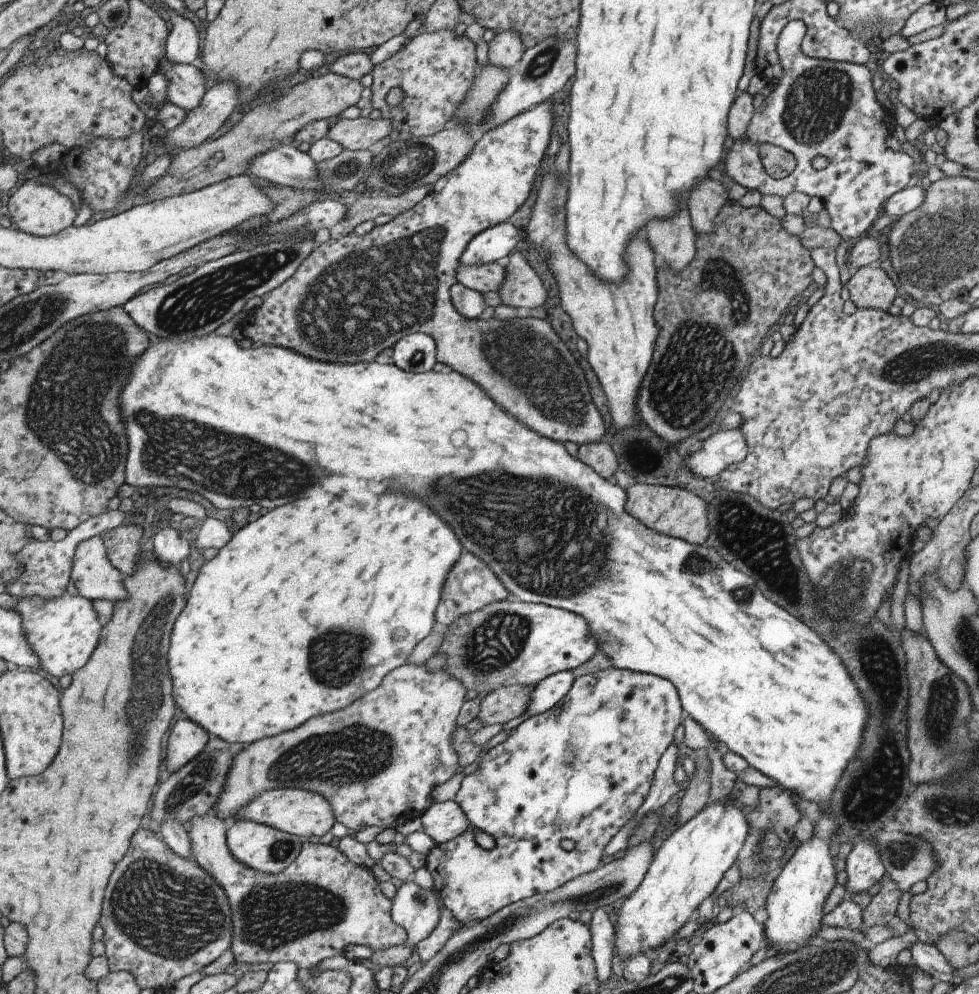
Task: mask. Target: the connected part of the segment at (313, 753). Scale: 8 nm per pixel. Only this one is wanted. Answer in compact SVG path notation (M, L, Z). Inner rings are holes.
M401 665L387 673L381 682L369 692L360 696L355 702L351 702L347 708L337 710L337 712L329 712L329 714L321 714L315 718L309 718L307 722L303 722L301 726L293 728L291 732L281 732L275 734L271 738L263 738L257 740L253 744L249 743L239 750L232 758L231 764L228 766L223 784L218 797L212 804L214 812L213 816L223 821L225 825L231 826L239 819L240 810L252 799L260 795L262 792L271 789L303 789L318 792L327 799L327 802L332 808L334 820L340 822L346 828L352 828L355 831L367 828L367 826L397 826L404 820L411 820L415 815L420 816L425 812L426 808L430 805L431 788L434 784L445 782L452 774L455 773L457 765L457 754L453 748L449 746L449 734L451 730L456 728L455 718L463 702L463 694L466 690L459 681L452 679L450 675L443 669L437 670L435 674L427 674L422 665Z

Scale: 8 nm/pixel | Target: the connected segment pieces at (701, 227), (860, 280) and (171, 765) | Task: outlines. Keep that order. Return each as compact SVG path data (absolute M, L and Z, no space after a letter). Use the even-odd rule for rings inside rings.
M701 180L687 198L690 225L695 235L710 233L714 229L713 217L727 202L727 187L717 180Z
M873 266L856 268L844 285L849 299L857 309L875 309L886 312L895 298L895 286L885 273Z
M189 719L177 720L165 746L165 770L168 776L198 756L207 744L208 734Z

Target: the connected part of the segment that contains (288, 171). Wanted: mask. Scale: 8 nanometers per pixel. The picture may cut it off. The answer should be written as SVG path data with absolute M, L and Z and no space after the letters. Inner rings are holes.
M281 145L264 152L249 163L246 172L273 186L315 191L320 186L316 164L293 145Z

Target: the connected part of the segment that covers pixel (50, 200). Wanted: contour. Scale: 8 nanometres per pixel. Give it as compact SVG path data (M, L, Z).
M33 179L20 181L9 195L3 212L8 216L14 228L40 237L46 237L58 233L61 229L66 229L76 215L75 208L67 196Z

